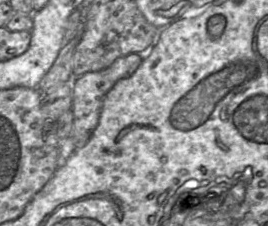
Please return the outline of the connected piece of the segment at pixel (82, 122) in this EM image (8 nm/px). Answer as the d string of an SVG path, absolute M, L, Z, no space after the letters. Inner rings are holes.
M130 53L117 58L109 67L100 71L88 72L72 81L72 111L74 115L71 135L76 149L83 147L96 129L108 91L121 79L130 77L140 66L143 58L138 53Z

